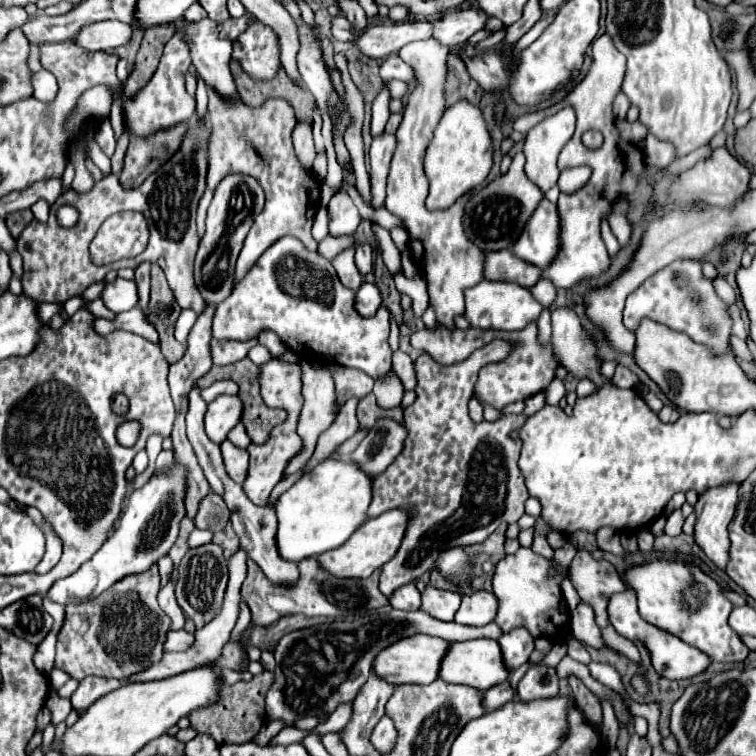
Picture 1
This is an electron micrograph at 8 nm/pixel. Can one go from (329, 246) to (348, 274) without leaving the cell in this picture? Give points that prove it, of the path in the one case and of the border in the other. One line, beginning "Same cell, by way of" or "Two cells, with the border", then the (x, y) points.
Two cells, with the border (331, 260), (334, 257), (337, 257), (338, 253), (341, 253), (344, 249), (355, 246)

